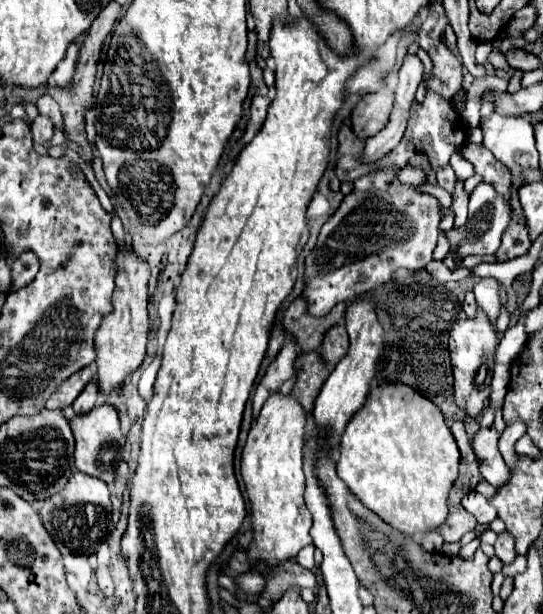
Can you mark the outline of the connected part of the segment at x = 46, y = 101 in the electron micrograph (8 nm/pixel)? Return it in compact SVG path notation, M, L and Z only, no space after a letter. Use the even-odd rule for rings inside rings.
M41 96L41 98L37 100L37 108L39 108L39 112L41 112L41 114L47 114L47 116L51 116L51 118L53 118L55 126L59 126L59 130L61 130L61 132L63 132L63 136L65 136L65 140L69 142L69 136L65 134L65 128L63 128L63 114L61 114L61 110L59 110L57 102L55 102L51 96Z

